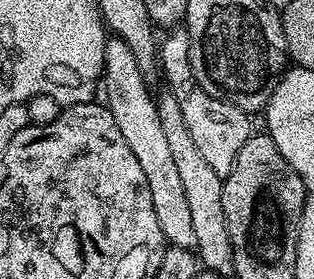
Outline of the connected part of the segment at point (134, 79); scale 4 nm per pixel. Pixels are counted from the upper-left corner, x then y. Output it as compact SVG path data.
M116 36L108 37L105 43L103 77L101 79L101 94L107 97L105 99L107 110L113 116L121 136L125 136L125 144L129 144L133 156L137 156L137 161L141 163L141 169L145 172L145 180L149 183L149 197L153 200L153 212L157 212L157 224L161 224L164 239L172 246L194 251L197 235L193 232L193 219L189 213L189 203L185 201L185 192L173 161L173 155L169 149L169 143L165 141L165 132L161 129L159 107L156 99L153 96L151 98L144 80L146 80L145 74L138 68L137 59L129 47Z

